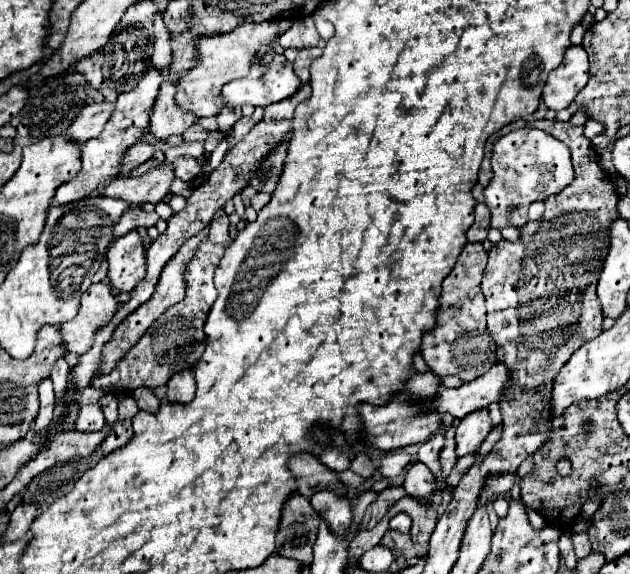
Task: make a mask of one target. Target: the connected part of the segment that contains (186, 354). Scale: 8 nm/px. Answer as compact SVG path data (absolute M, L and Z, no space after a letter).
M219 209L209 225L209 235L199 243L193 259L189 261L185 269L185 299L177 303L175 307L169 307L153 325L151 329L139 339L139 343L117 363L117 367L109 375L95 377L91 387L95 389L107 389L107 387L123 387L127 391L133 391L137 387L161 387L167 385L173 373L195 367L199 357L205 351L207 337L203 333L203 325L207 319L207 313L217 299L217 289L213 285L213 273L217 263L221 261L225 249L229 247L229 217L223 209Z

